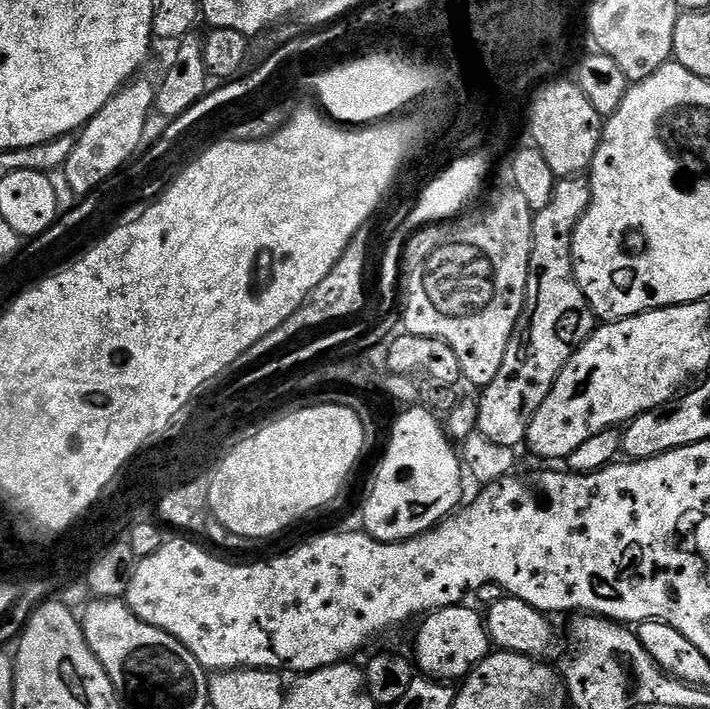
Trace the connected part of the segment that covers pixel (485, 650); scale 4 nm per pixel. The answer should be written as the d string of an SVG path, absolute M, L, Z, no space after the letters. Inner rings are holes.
M463 603L455 604L449 608L440 608L436 612L427 613L423 617L420 630L416 634L416 656L414 664L421 677L441 682L463 681L464 677L479 666L490 654L490 641L488 638L488 626L483 615L480 616L472 608L464 608Z

